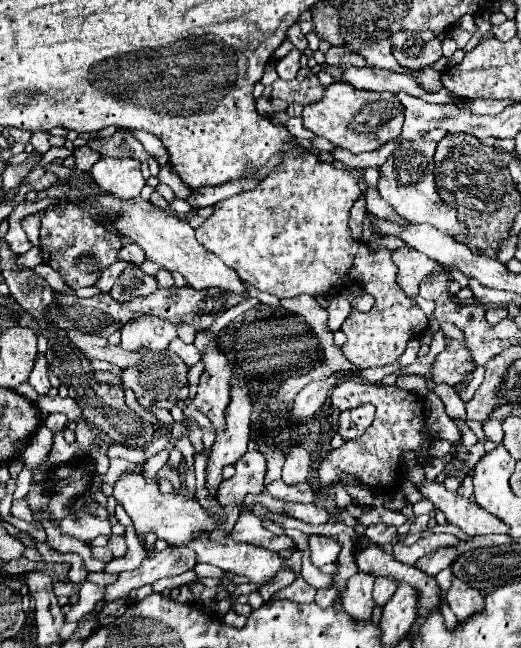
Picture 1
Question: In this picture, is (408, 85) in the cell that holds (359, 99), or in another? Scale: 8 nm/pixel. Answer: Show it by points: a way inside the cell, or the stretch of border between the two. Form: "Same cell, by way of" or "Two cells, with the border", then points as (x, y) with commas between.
Two cells, with the border (337, 79), (339, 81), (345, 82), (346, 84), (350, 84), (350, 86), (355, 86), (359, 89), (381, 93), (391, 92), (392, 94), (397, 95)

